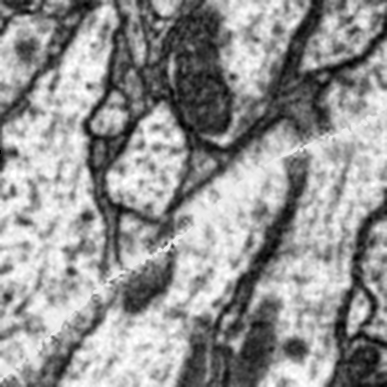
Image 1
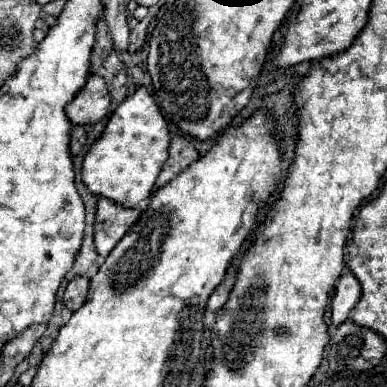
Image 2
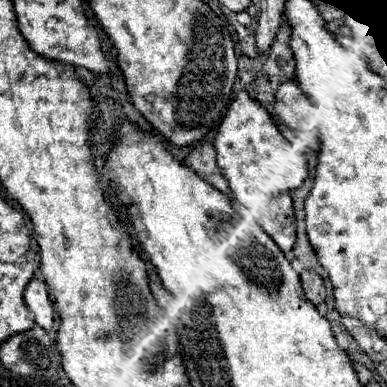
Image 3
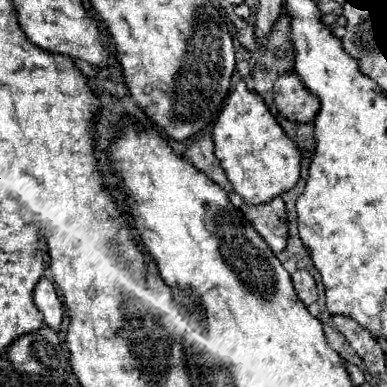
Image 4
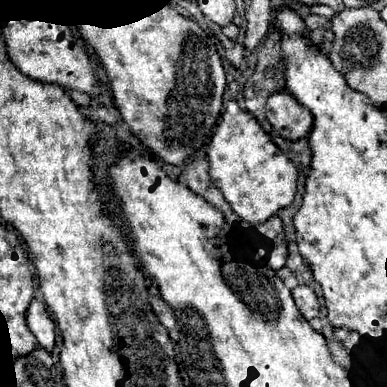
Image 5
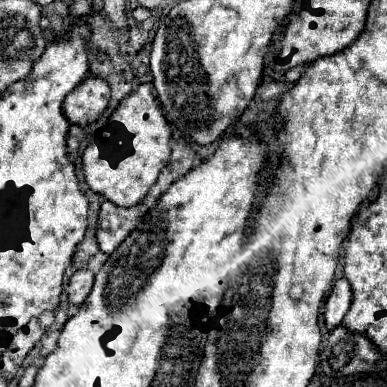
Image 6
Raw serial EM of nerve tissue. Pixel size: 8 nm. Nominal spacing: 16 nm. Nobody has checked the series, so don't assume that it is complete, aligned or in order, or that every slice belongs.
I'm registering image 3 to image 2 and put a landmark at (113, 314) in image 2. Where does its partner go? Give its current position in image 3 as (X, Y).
(276, 309)

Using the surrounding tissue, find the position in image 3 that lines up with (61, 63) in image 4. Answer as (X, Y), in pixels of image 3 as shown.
(63, 72)

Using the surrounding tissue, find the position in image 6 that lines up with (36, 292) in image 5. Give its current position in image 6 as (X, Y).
(341, 269)

